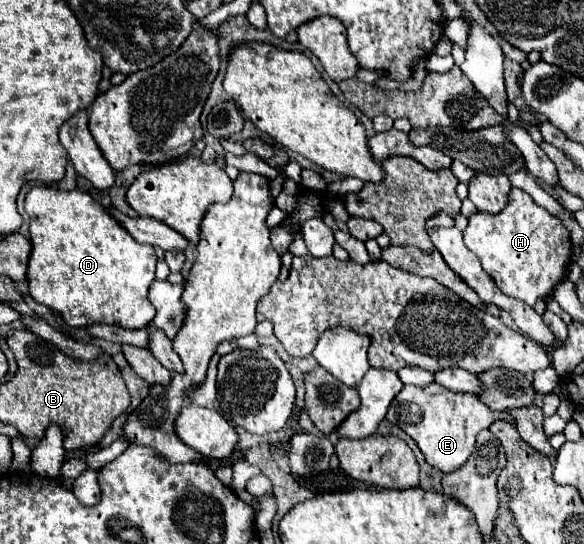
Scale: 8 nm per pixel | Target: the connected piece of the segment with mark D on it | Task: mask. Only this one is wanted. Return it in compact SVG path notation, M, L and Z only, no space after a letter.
M33 187L25 199L25 211L31 217L31 257L29 291L37 303L43 303L63 315L71 327L91 323L109 323L125 329L143 329L155 317L155 307L147 299L147 289L155 279L155 251L151 245L137 243L111 213L85 191L63 191L55 187Z

